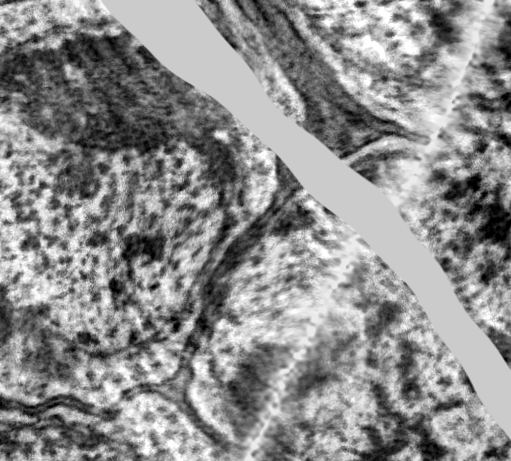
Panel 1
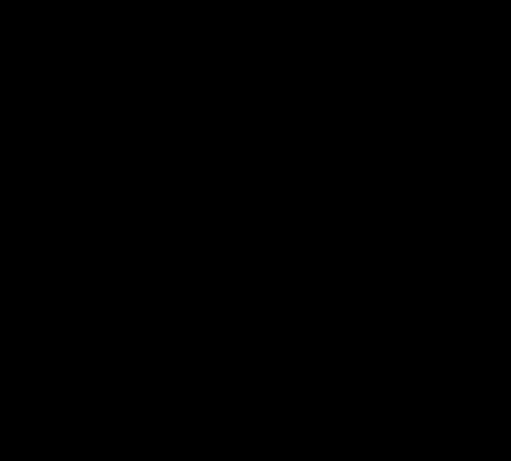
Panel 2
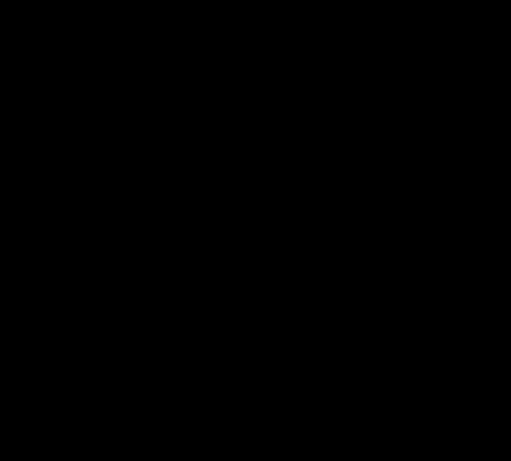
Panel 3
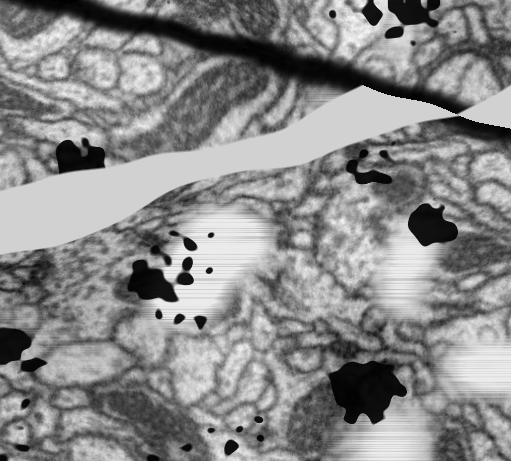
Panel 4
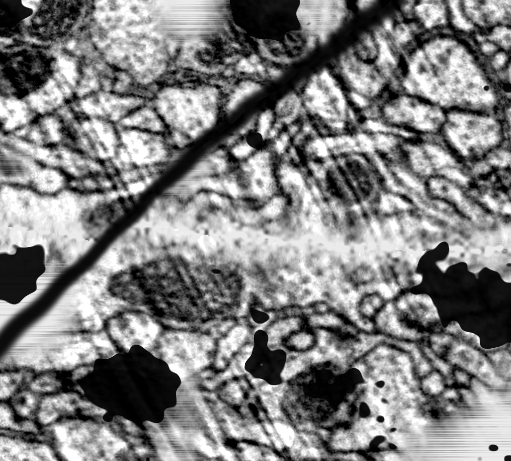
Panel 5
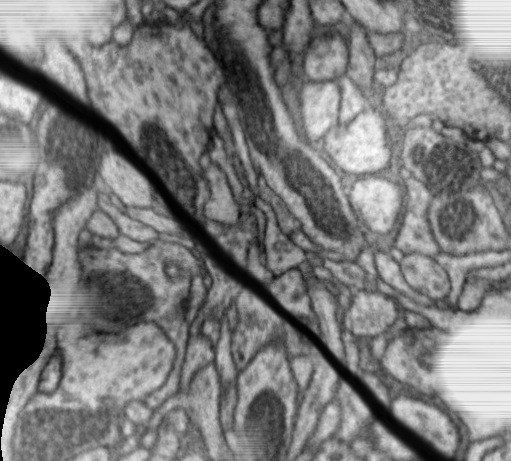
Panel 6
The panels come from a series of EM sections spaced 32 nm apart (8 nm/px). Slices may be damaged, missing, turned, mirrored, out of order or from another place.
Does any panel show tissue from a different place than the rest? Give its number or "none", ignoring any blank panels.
1

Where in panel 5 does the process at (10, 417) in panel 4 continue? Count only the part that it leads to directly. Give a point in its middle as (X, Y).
(0, 387)

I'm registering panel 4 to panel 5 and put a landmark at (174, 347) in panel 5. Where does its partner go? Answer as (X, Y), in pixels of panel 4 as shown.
(183, 361)

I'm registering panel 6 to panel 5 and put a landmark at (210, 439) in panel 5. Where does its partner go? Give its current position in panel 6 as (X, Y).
(50, 205)

